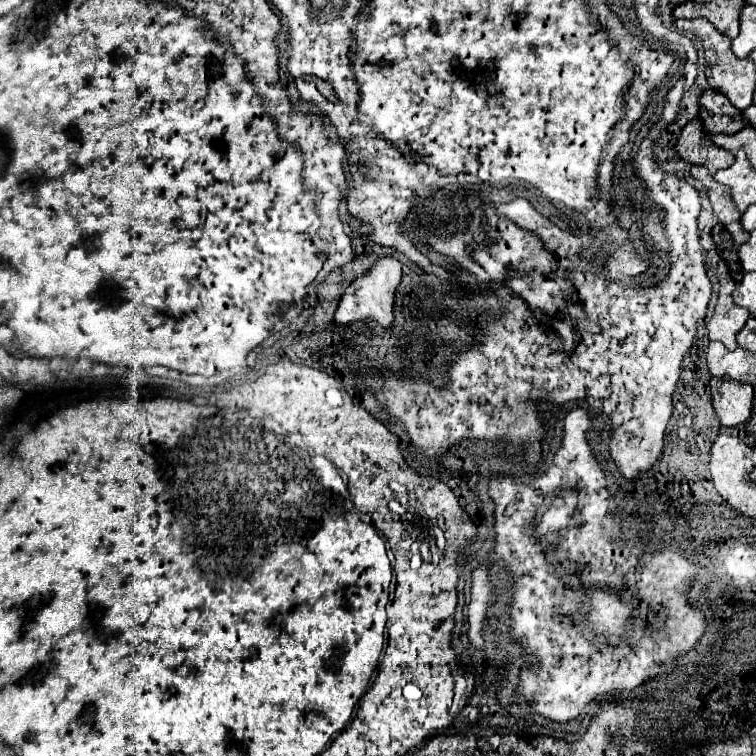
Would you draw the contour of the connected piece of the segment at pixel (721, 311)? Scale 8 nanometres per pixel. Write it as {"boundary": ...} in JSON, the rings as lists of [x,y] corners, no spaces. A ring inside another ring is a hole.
{"boundary":[[[719,270],[719,284],[721,284],[721,290],[715,304],[715,314],[707,324],[707,334],[709,334],[709,340],[717,340],[727,350],[735,350],[737,348],[735,336],[745,326],[751,314],[747,308],[741,308],[733,302],[731,294],[735,290],[735,280],[729,276],[727,270]]]}

